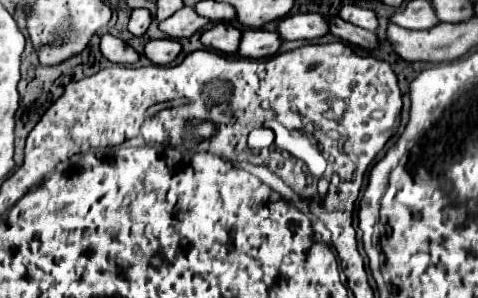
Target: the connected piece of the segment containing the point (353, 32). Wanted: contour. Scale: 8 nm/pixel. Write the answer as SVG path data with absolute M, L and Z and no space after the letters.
M331 16L329 18L329 32L341 40L347 40L351 44L357 44L357 46L363 46L367 50L373 50L377 46L377 36L375 32L369 32L369 30L363 30L363 28L357 28L345 20L341 20L339 16Z

